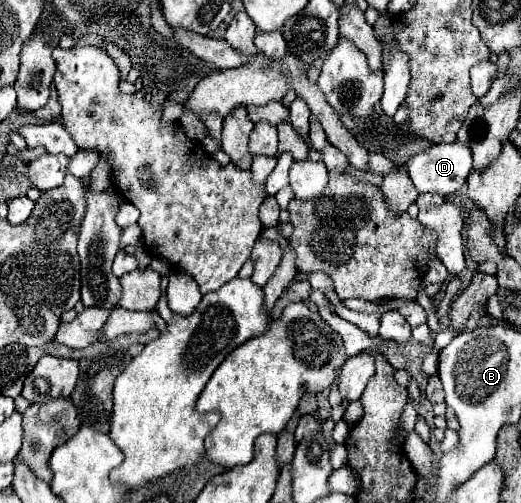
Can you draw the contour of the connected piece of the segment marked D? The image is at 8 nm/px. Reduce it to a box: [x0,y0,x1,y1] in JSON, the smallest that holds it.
[404,141,472,195]

